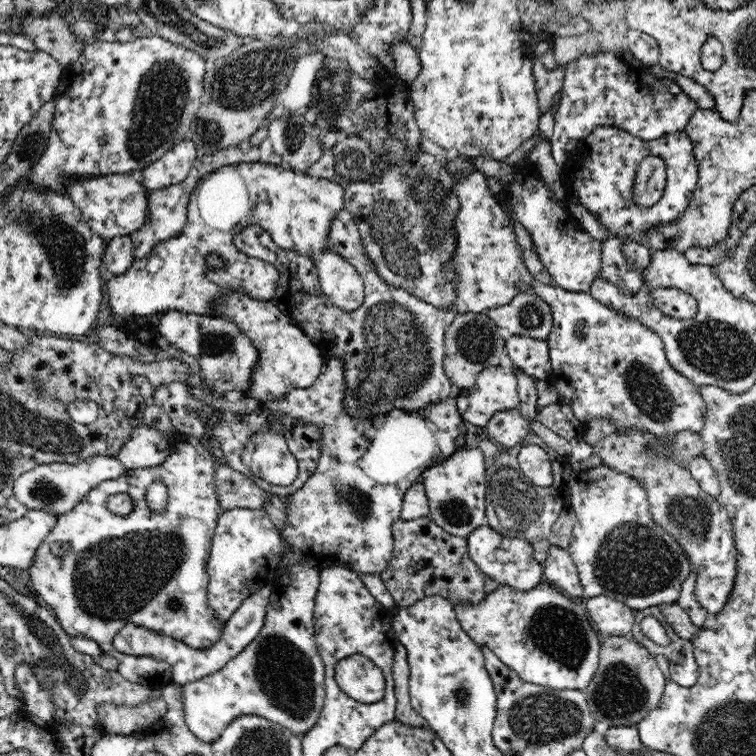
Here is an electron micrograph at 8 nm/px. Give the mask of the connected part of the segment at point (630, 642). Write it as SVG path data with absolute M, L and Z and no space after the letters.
M606 635L600 647L599 666L585 695L592 717L600 726L634 727L658 707L665 684L665 675L646 647L630 636Z

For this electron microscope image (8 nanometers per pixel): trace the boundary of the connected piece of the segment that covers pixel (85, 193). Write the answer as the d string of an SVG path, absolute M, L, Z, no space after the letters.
M130 175L88 176L88 178L74 178L66 183L68 196L80 209L84 221L88 223L92 232L105 240L140 231L148 218L147 190L141 182Z

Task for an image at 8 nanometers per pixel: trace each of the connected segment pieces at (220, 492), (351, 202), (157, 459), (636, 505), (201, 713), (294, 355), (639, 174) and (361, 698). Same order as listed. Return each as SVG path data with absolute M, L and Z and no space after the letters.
M226 463L216 465L214 485L216 485L216 495L223 512L238 507L263 509L268 502L274 502L286 512L286 508L291 504L288 501L288 495L281 497L270 495L258 487L253 479L234 470Z
M351 135L342 142L336 143L330 150L322 153L320 158L306 170L306 174L313 177L332 180L344 189L344 209L352 214L356 227L361 234L361 240L365 247L366 255L372 260L373 267L376 268L376 271L378 272L378 275L382 277L382 280L385 280L388 285L392 285L393 288L402 288L403 290L406 290L409 294L420 298L427 304L432 304L439 310L444 310L446 312L450 311L450 308L456 304L456 290L458 290L457 284L459 283L460 277L460 275L454 273L454 267L452 267L454 252L456 252L456 246L458 246L458 237L456 237L456 231L454 231L454 219L456 218L459 209L459 197L453 192L453 186L459 179L459 176L451 176L451 173L448 172L447 169L447 162L442 163L438 161L434 155L426 153L423 149L405 150L405 144L400 142L400 140L396 140L393 136L386 138L386 140L384 140L384 145L387 149L385 150L383 158L392 161L391 169L386 170L384 173L380 173L380 171L376 171L376 167L372 167L372 151L370 151L368 141L365 138Z
M142 424L134 428L130 440L120 448L117 458L127 469L155 467L167 459L174 442L159 430Z
M604 464L579 471L568 505L576 513L577 524L567 551L578 569L583 600L607 596L635 610L677 602L682 583L691 573L690 559L652 518L640 481Z
M296 564L286 568L284 576L275 585L276 591L270 594L264 624L258 636L218 672L180 685L185 724L191 734L204 743L216 743L221 736L225 736L224 731L232 720L246 716L260 716L296 735L308 733L317 724L325 700L325 664L318 652L313 625L319 582L319 571L312 567Z
M235 291L234 293L229 293L226 297L223 297L220 301L213 301L212 315L218 315L220 317L226 317L228 319L232 319L232 322L236 323L236 325L238 325L247 334L247 337L253 342L253 344L256 347L256 350L259 352L260 362L258 362L258 364L256 364L256 372L254 374L252 374L251 387L247 390L247 396L243 396L243 394L242 394L242 397L254 398L255 400L259 400L260 404L263 404L264 402L270 402L270 400L278 400L278 398L282 398L282 396L285 396L285 394L288 394L288 391L290 391L290 390L303 389L303 388L312 386L312 384L314 384L314 381L316 379L318 379L318 376L320 376L320 374L322 373L323 360L324 360L322 358L322 352L319 350L319 348L317 346L314 346L314 343L309 339L309 337L307 338L305 336L305 332L302 329L300 329L296 324L293 325L290 322L290 319L287 316L284 316L284 314L282 314L282 312L280 312L280 310L278 310L278 307L276 307L276 305L272 304L271 301L260 301L260 300L256 301L256 300L250 298L250 296L246 295L246 293L242 293L242 291Z
M646 156L634 176L632 200L641 207L649 207L658 202L666 186L667 165L660 156Z
M352 655L339 660L335 666L339 687L360 703L381 701L385 694L382 671L367 656Z

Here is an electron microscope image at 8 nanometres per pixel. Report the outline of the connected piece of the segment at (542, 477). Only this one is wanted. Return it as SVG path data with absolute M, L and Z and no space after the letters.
M536 444L522 446L517 456L521 471L536 486L552 484L552 468L549 453Z

